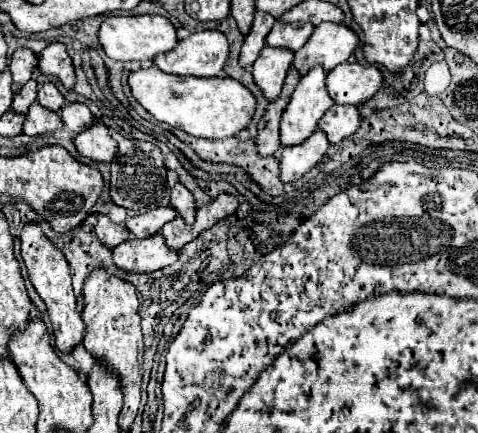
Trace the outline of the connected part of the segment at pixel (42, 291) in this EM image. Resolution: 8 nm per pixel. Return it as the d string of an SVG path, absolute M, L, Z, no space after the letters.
M27 224L21 232L21 254L23 254L23 262L27 266L29 280L47 306L47 314L49 314L49 320L51 320L51 326L53 326L57 350L73 352L73 348L77 344L81 344L81 340L83 340L85 324L81 320L81 314L77 312L77 302L75 302L75 294L73 294L73 288L71 288L69 264L67 264L63 252L59 252L45 238L39 224Z

